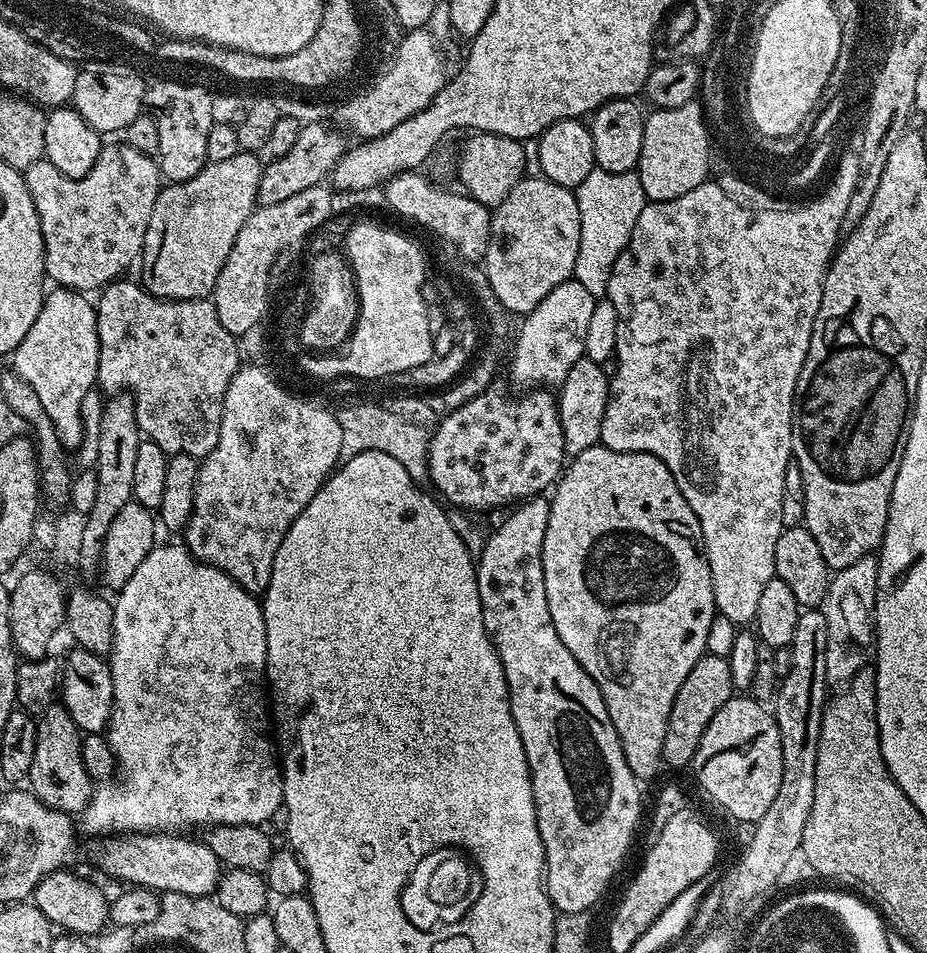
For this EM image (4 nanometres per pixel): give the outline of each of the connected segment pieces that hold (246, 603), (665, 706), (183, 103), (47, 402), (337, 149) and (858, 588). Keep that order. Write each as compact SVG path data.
M160 542L157 543L156 547L150 550L150 554L146 554L145 560L139 564L138 570L134 570L134 575L130 577L130 582L126 582L126 586L115 593L112 609L114 610L114 642L112 643L110 653L110 665L113 678L113 706L112 717L108 723L106 735L108 745L112 747L112 753L116 755L116 766L120 780L113 779L111 782L101 783L99 787L93 791L90 802L84 807L82 813L85 830L92 836L100 836L103 832L116 832L112 834L176 832L177 830L187 829L184 828L187 824L204 824L203 826L215 826L217 824L267 825L272 819L274 810L278 810L284 802L284 773L282 771L281 761L278 759L277 749L274 747L274 736L270 731L270 700L266 695L266 669L268 666L266 662L266 622L264 621L264 609L261 601L257 599L253 593L247 592L234 578L227 576L221 568L215 568L209 564L201 564L200 561L192 555L192 550L187 544L183 542L177 542L177 544L164 544L164 542Z
M601 443L590 446L590 450L582 450L582 454L567 461L560 479L554 485L548 505L550 522L546 522L546 538L542 538L542 578L546 582L546 606L550 606L550 622L554 622L554 630L558 630L558 638L562 638L566 650L570 650L582 670L586 670L586 674L594 678L606 702L610 722L614 722L614 730L618 730L622 754L626 754L626 766L630 766L637 781L652 780L664 764L662 742L666 742L666 722L670 722L670 706L674 706L674 698L678 698L678 690L682 682L686 682L686 674L694 670L694 662L706 655L706 634L710 631L710 622L714 622L718 615L710 566L704 557L700 523L694 510L690 510L690 502L682 498L682 490L678 490L674 474L670 474L670 470L657 456L645 452L610 450Z
M186 82L183 88L178 85L161 85L155 92L149 93L149 103L157 108L158 122L158 163L160 166L161 177L168 184L181 184L194 174L198 174L208 163L206 154L206 141L208 141L213 121L211 116L211 106L214 99L213 93L210 94L200 84Z
M59 286L53 287L45 295L42 310L38 318L34 318L34 326L26 330L26 338L22 338L15 352L11 353L11 371L38 394L44 414L49 416L66 450L79 449L84 440L80 417L82 398L97 387L99 357L100 339L93 301L83 292Z
M324 122L305 123L294 148L284 157L269 159L264 164L256 195L261 205L283 202L285 198L299 194L302 190L310 190L315 184L324 184L331 177L332 167L344 157L346 143L327 126Z
M875 555L863 556L854 566L839 569L829 579L828 597L824 599L822 611L826 618L826 678L828 684L846 686L858 674L858 670L869 667L876 651L876 587L878 586L878 560Z

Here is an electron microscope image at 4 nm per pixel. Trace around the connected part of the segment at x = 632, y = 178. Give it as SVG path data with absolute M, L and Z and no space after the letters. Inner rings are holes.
M596 168L584 183L575 189L580 216L580 240L574 278L597 298L608 293L610 274L618 254L628 245L638 216L648 203L639 175L631 172L610 172Z

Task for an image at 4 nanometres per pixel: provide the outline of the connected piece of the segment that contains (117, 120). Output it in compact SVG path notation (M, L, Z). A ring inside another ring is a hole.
M103 58L90 60L76 73L70 104L95 132L120 134L130 126L130 122L134 122L134 118L142 115L140 85L145 81L145 77L132 68L123 68L120 64L107 64Z

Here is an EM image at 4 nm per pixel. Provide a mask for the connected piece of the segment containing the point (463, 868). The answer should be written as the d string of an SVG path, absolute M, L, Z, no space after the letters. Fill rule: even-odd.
M455 842L443 844L414 866L404 889L398 894L398 910L421 935L431 935L462 922L465 915L483 901L483 887L488 887L488 884L483 865L475 862L468 851L462 850Z

